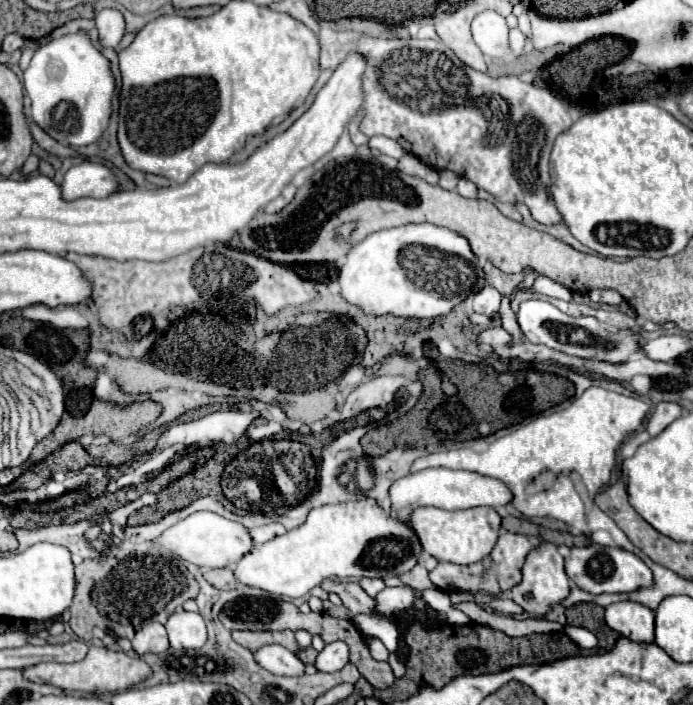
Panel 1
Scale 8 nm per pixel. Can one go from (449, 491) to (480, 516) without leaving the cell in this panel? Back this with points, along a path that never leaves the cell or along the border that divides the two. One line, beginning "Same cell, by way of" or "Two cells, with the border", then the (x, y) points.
Two cells, with the border (408, 516), (412, 513), (412, 511), (421, 507), (434, 507), (442, 510), (451, 511), (475, 508), (476, 506), (487, 506), (490, 508), (498, 509)

